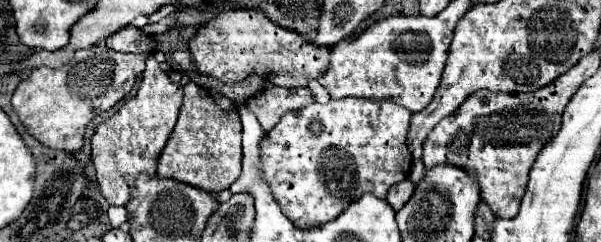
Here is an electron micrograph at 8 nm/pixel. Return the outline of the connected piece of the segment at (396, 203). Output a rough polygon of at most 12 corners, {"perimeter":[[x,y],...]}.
{"perimeter":[[412,180],[398,182],[386,200],[400,210],[414,194]]}

